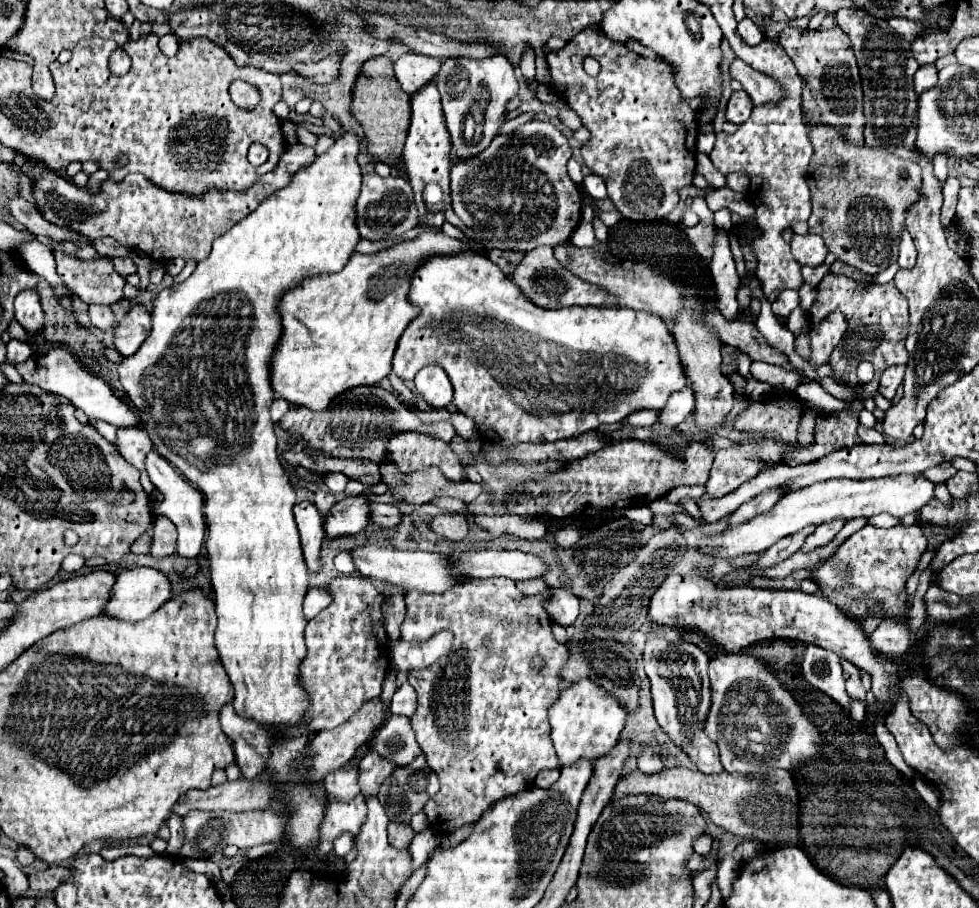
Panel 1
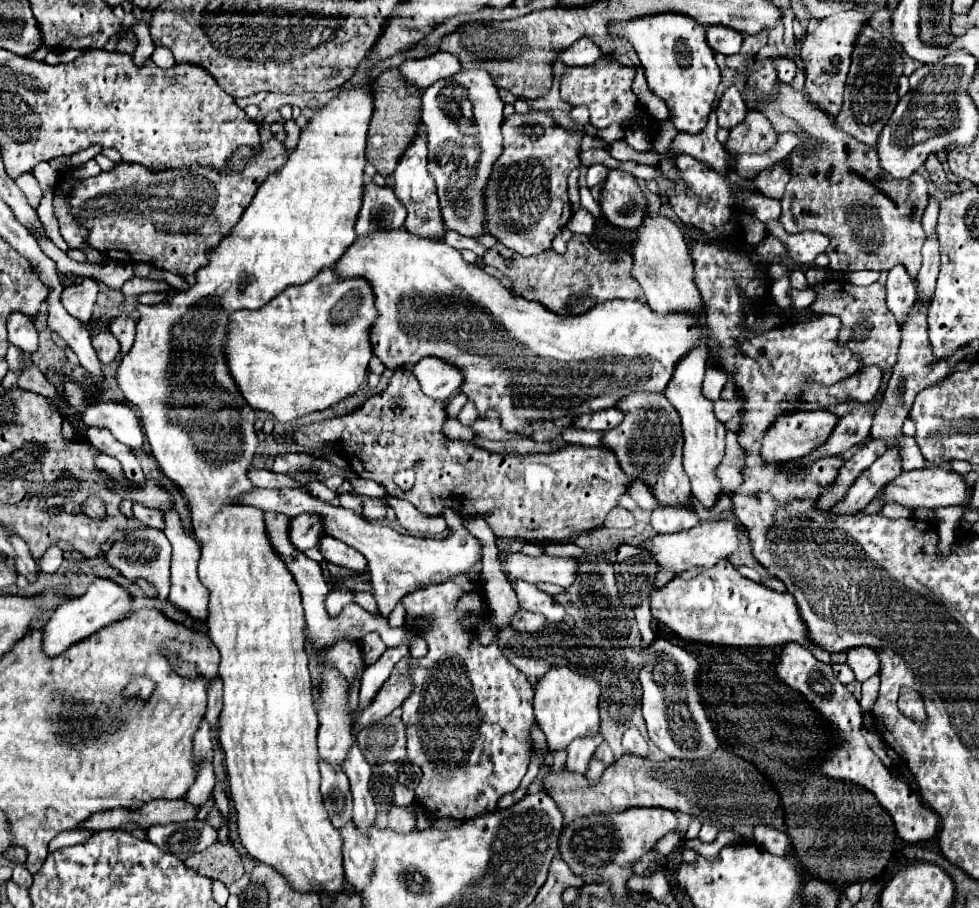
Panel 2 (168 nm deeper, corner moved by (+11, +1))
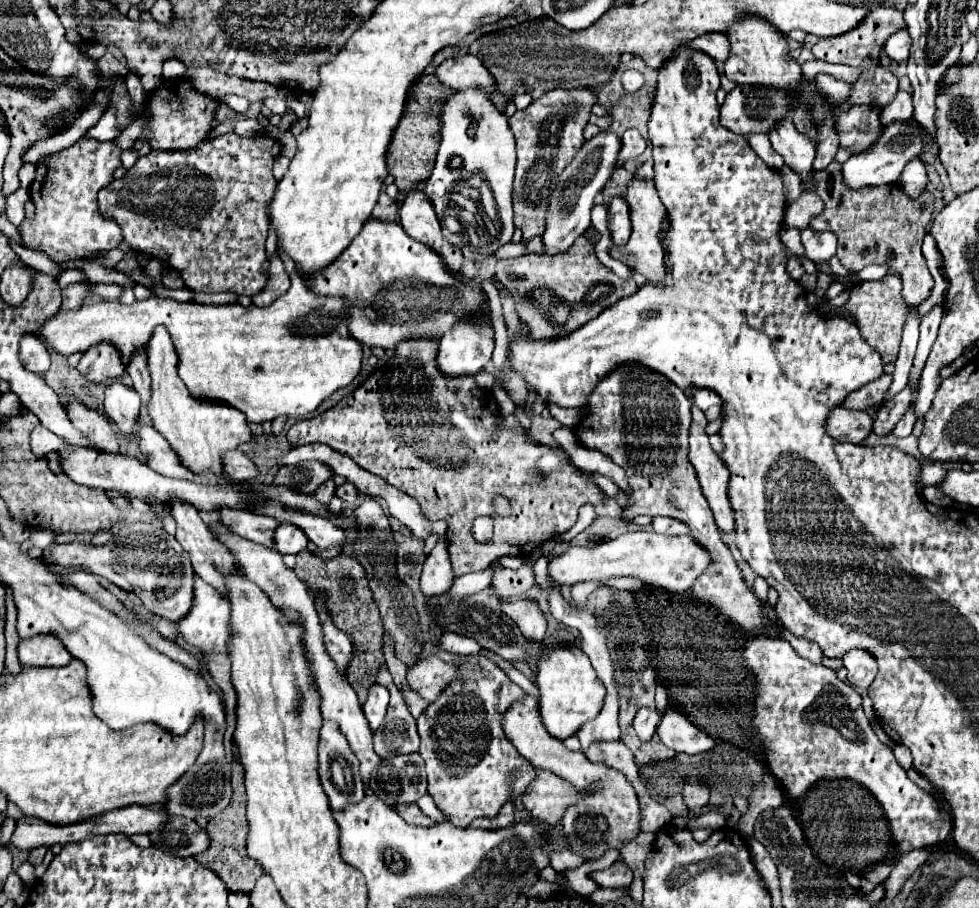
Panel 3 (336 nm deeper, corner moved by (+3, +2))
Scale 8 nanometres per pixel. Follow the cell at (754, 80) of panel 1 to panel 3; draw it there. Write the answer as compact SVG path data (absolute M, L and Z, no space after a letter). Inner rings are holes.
M832 163L824 171L814 173L814 185L802 185L806 191L814 191L822 197L826 209L820 217L814 217L810 227L818 231L832 231L838 237L838 259L850 271L858 273L870 263L886 265L890 271L896 271L904 283L902 297L910 307L922 305L932 293L934 279L922 257L922 239L932 217L934 197L930 191L922 193L918 201L910 201L902 189L896 185L882 185L878 189L852 191L844 189L840 163Z

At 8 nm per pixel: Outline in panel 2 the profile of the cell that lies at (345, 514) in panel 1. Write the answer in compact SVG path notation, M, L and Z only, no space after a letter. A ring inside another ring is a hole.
M300 514L290 520L290 540L302 552L306 548L316 548L324 534L322 518L318 514Z

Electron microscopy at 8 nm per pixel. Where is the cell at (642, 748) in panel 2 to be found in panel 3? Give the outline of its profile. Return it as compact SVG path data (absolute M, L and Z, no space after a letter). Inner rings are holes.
M642 707L634 717L634 731L642 741L650 741L658 729L658 723L660 723L660 715L656 713L656 709Z

